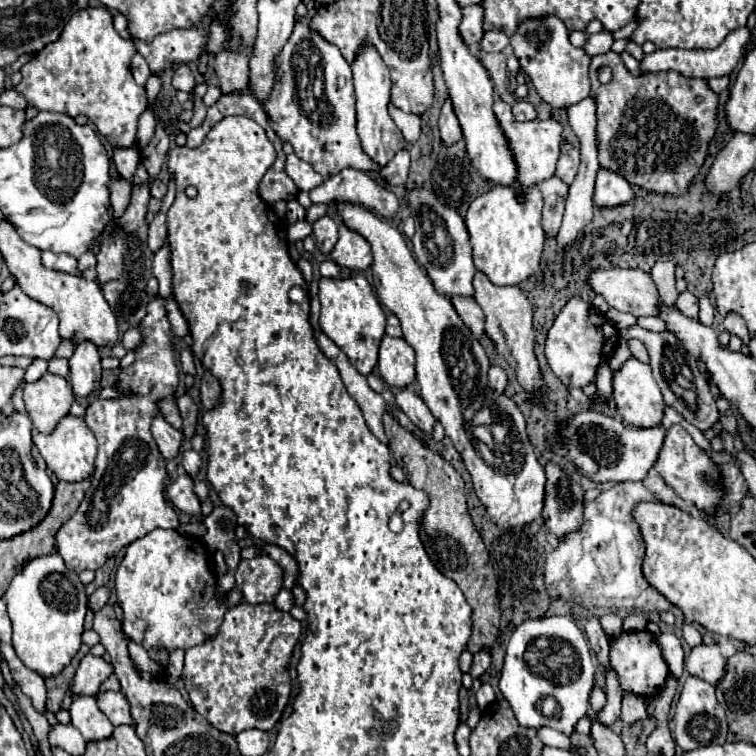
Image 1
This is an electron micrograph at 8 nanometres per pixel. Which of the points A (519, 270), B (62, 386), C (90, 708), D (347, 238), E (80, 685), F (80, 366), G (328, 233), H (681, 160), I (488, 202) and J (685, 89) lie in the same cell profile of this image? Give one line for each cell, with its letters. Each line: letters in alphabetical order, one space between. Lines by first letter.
A I
B
C
D
E
F
G
H J

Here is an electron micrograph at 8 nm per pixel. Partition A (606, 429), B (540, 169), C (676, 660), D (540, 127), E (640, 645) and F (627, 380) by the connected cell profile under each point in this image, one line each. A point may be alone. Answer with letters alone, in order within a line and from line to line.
A
B D
C
E
F

